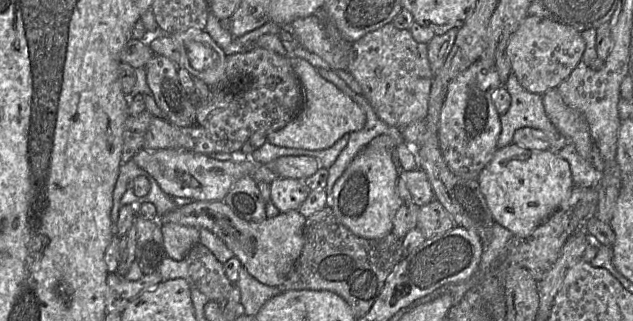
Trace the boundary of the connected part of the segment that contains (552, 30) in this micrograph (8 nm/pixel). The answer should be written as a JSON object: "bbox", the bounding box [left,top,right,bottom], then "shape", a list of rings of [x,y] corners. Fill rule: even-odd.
{"bbox":[505,16,585,94],"shape":[[[527,16],[510,37],[505,54],[511,63],[511,71],[527,91],[545,94],[569,77],[581,61],[585,41],[581,32],[548,18]]]}

